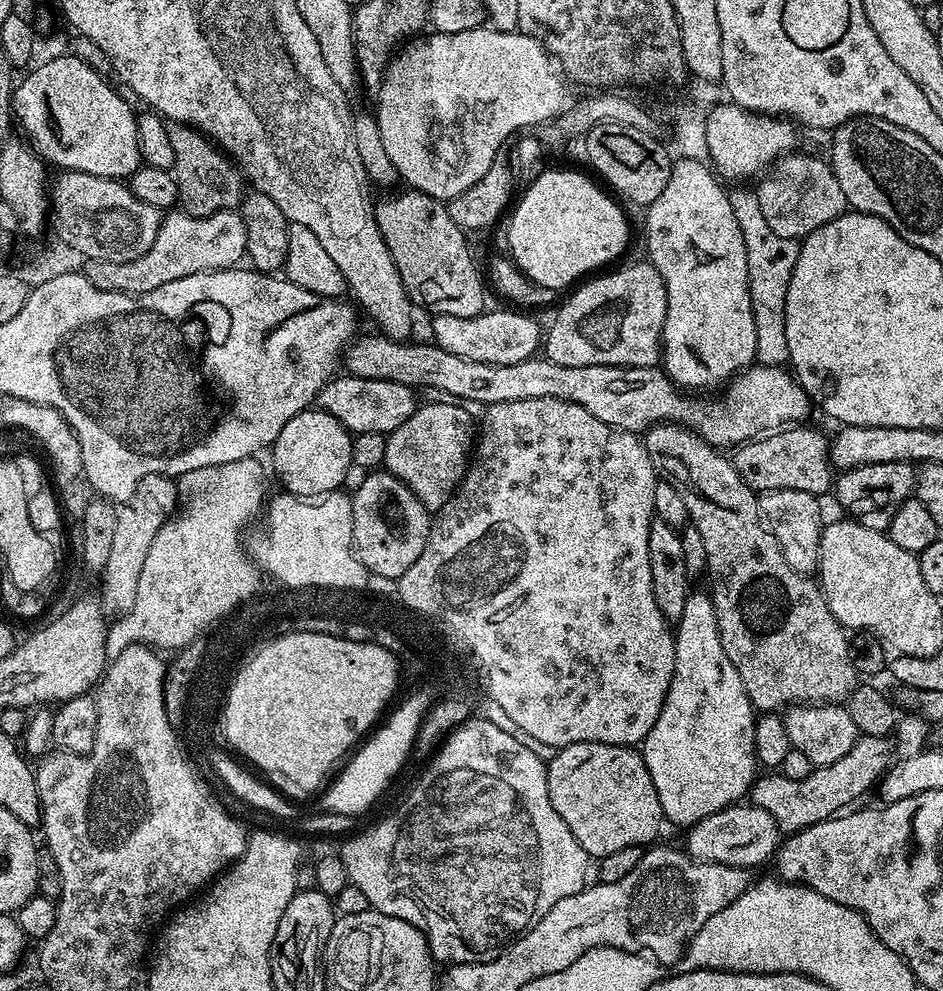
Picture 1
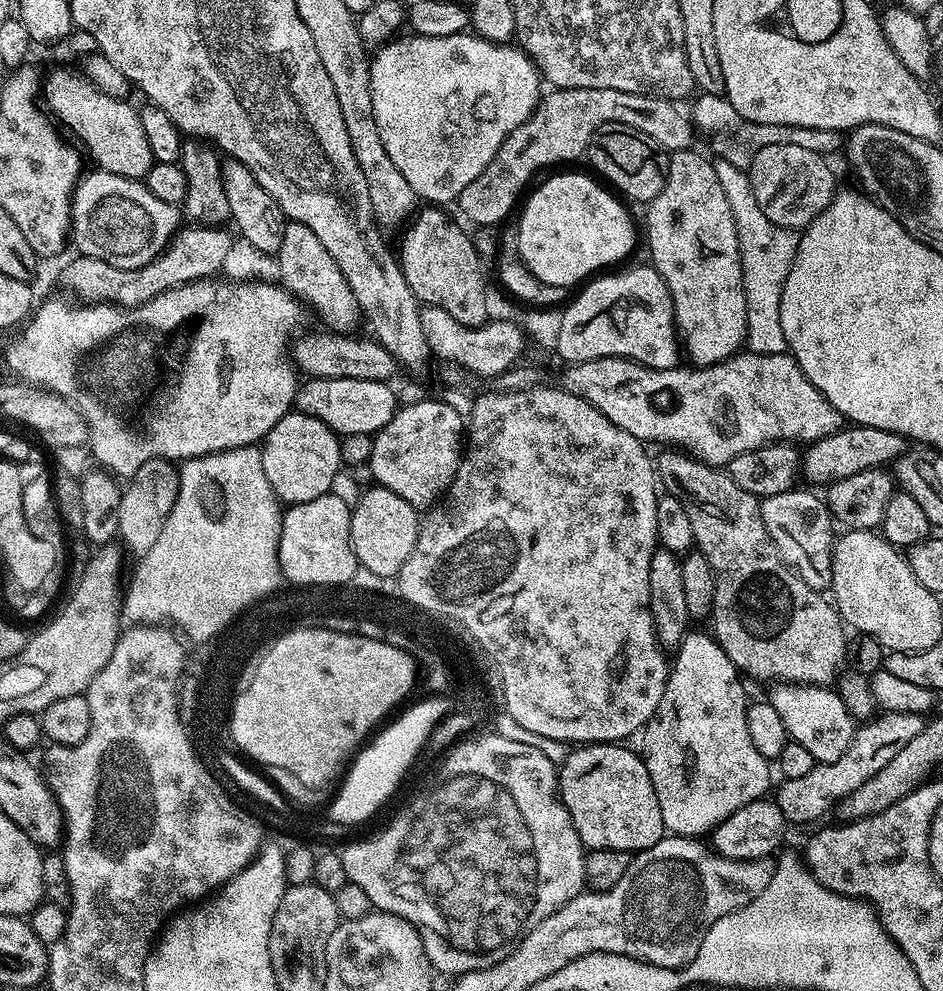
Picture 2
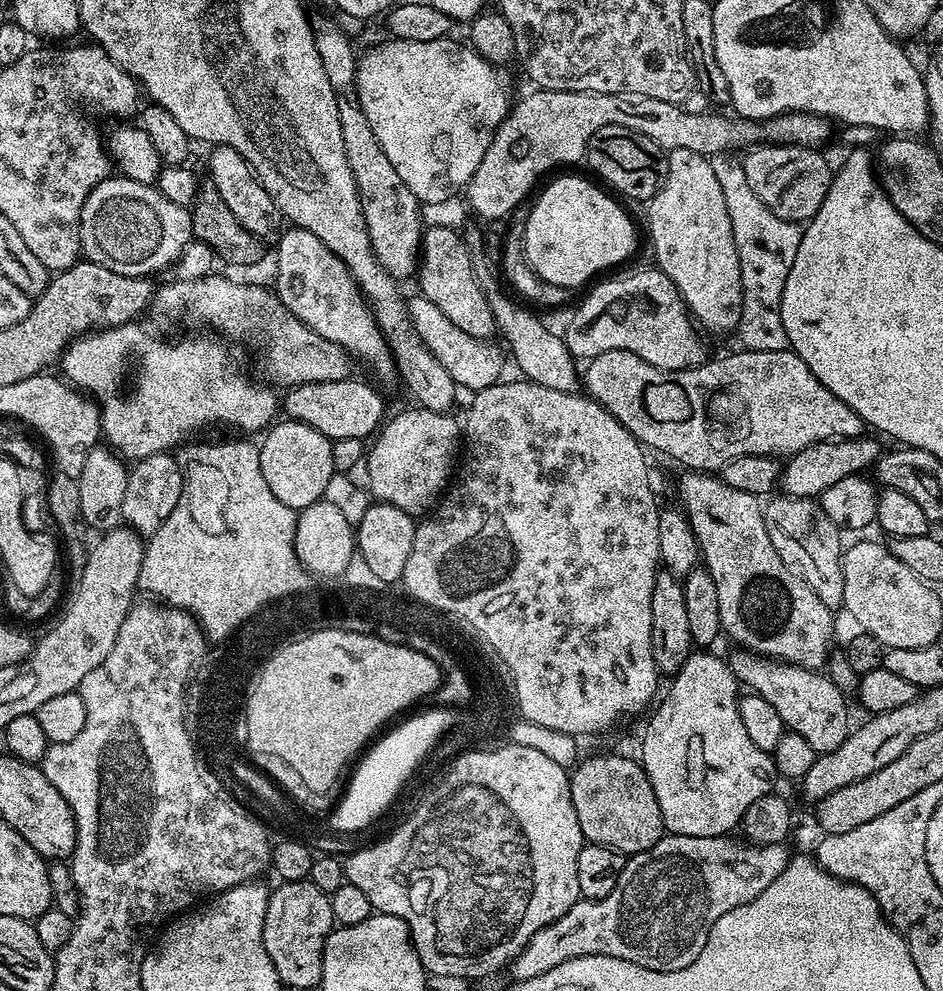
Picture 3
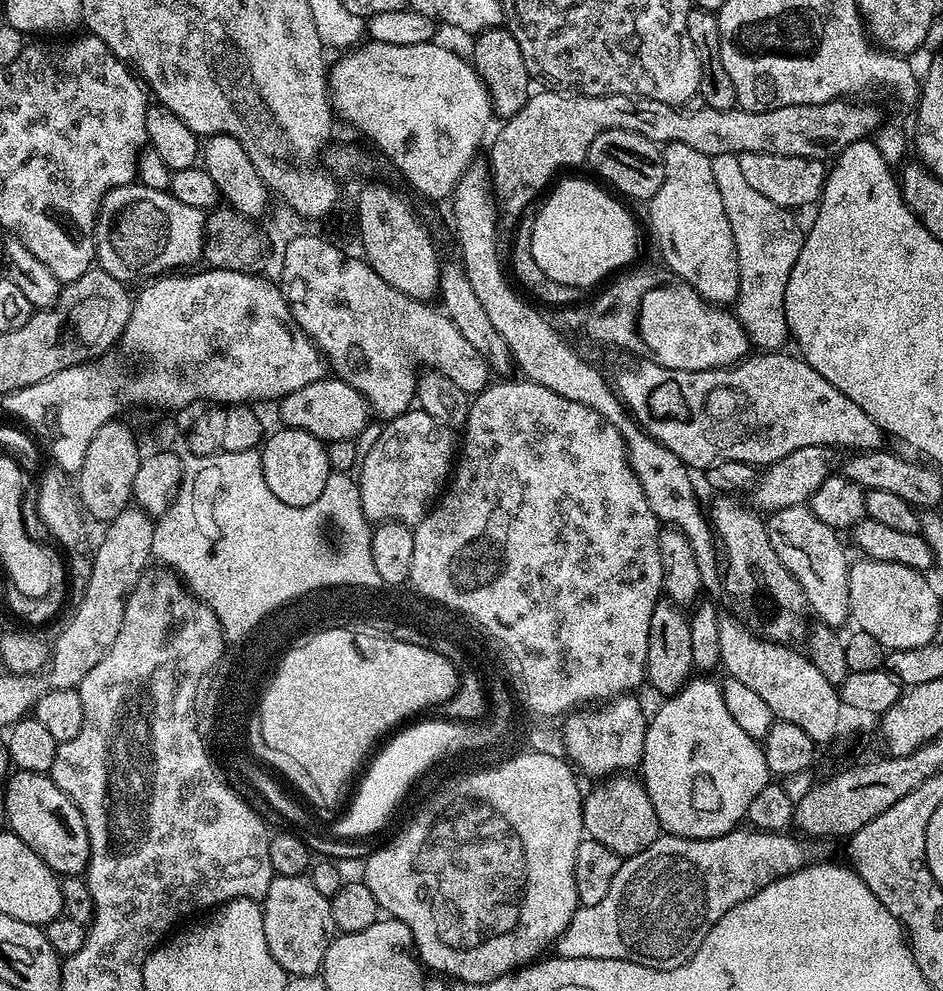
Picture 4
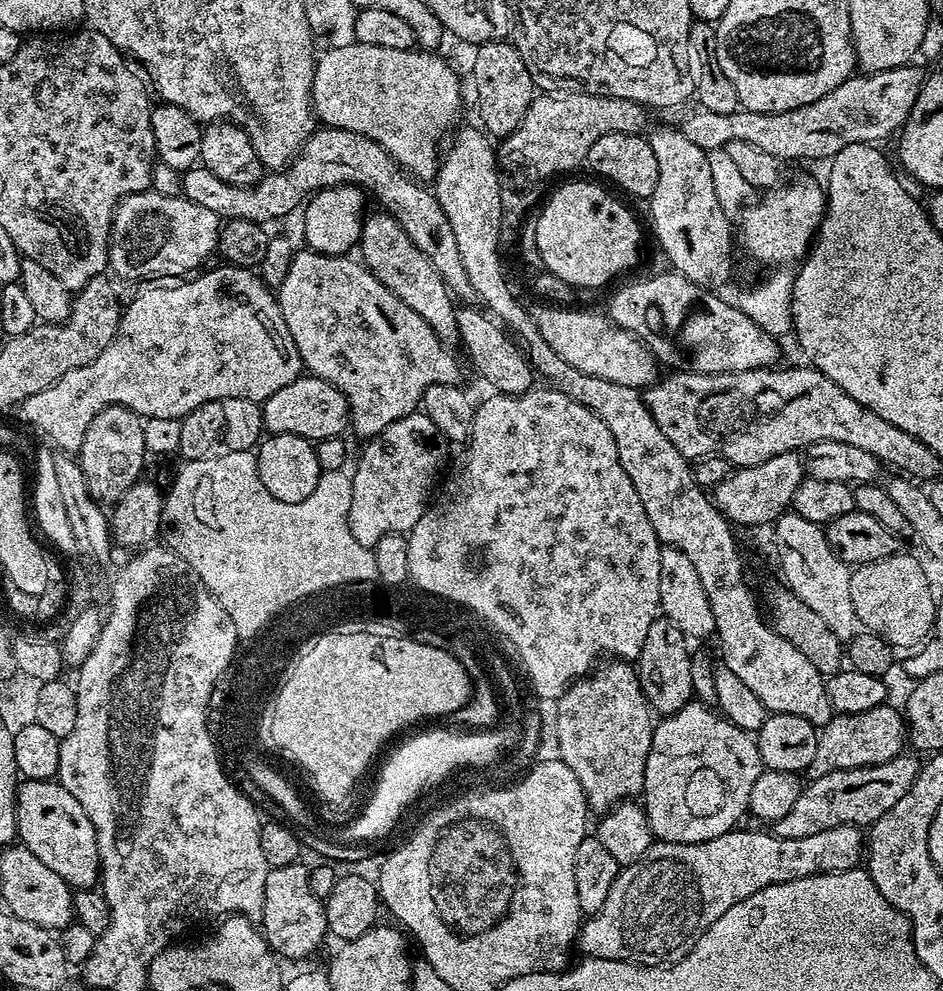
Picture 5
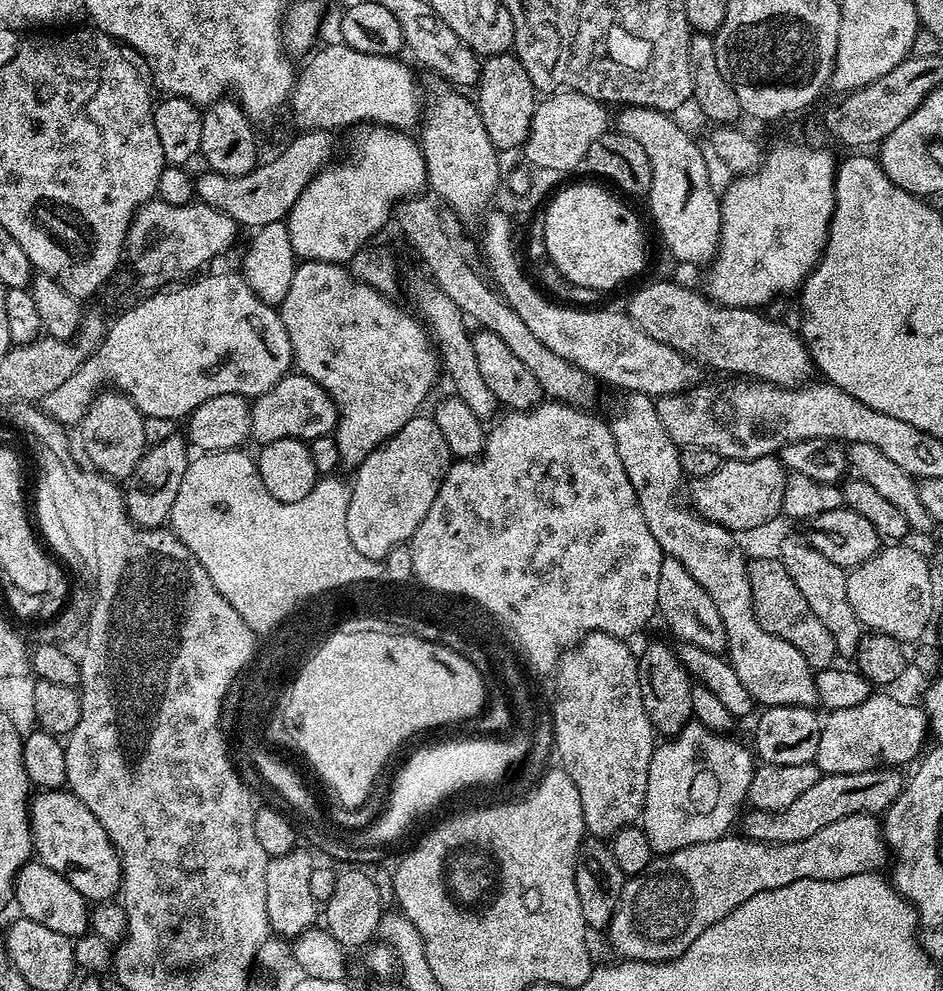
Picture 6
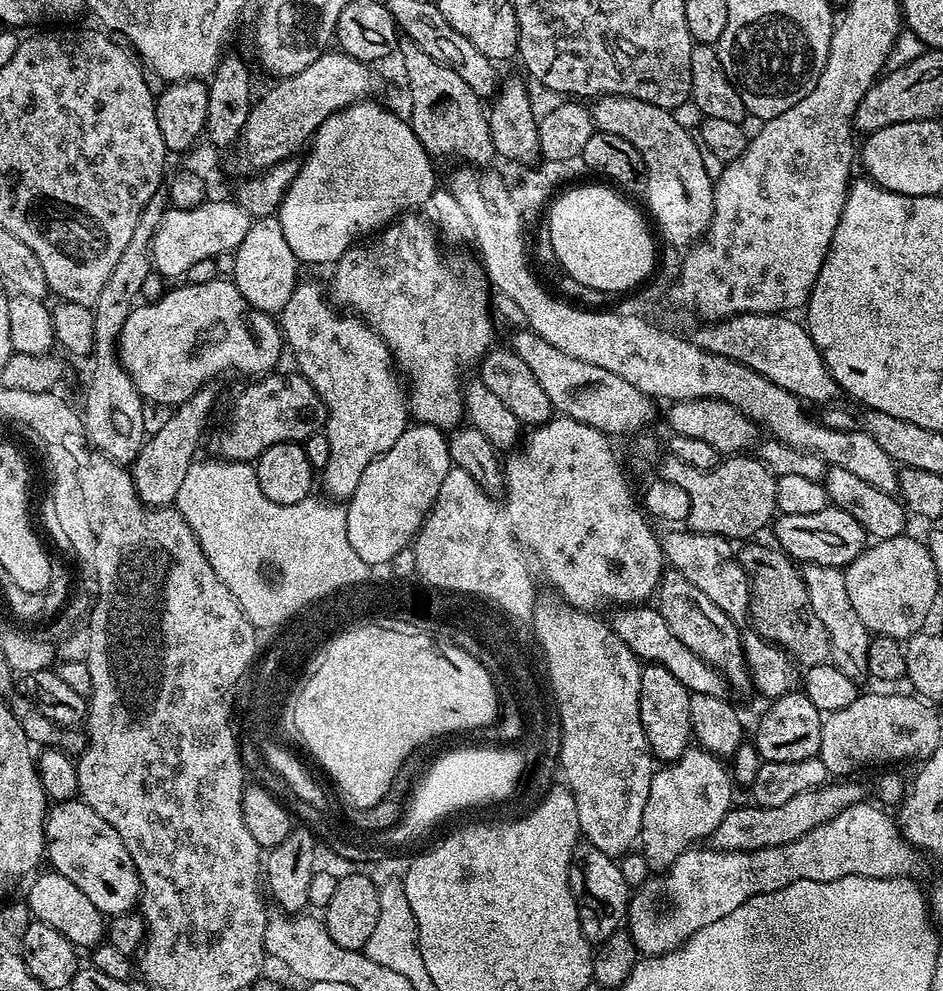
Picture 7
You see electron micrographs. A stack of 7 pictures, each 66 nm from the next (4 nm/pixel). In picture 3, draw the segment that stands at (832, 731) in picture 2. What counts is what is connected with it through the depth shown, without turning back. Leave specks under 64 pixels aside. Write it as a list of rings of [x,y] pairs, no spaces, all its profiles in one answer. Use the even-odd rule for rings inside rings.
[[[736,650],[730,656],[732,673],[745,689],[755,695],[766,698],[774,710],[778,710],[785,729],[794,734],[802,734],[818,754],[827,754],[838,750],[850,731],[848,725],[848,704],[844,693],[834,686],[831,675],[820,670],[802,668],[797,664],[788,664],[785,660],[769,660],[767,656],[758,656],[747,650]]]

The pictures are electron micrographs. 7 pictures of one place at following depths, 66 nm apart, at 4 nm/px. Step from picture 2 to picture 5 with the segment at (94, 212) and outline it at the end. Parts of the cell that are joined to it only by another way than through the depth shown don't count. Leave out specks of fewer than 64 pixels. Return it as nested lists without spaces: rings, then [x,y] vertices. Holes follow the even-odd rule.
[[[151,190],[147,192],[135,192],[130,194],[126,199],[121,200],[120,204],[116,208],[116,213],[112,219],[112,233],[108,239],[108,268],[111,271],[116,271],[118,275],[124,280],[144,280],[140,282],[156,282],[159,276],[168,276],[164,278],[184,278],[189,274],[195,273],[197,269],[201,267],[200,263],[207,258],[211,252],[217,251],[220,243],[220,230],[222,227],[222,217],[218,214],[214,214],[214,210],[205,210],[204,207],[198,206],[198,202],[190,202],[185,200],[183,195],[167,196],[166,194],[158,194]]]

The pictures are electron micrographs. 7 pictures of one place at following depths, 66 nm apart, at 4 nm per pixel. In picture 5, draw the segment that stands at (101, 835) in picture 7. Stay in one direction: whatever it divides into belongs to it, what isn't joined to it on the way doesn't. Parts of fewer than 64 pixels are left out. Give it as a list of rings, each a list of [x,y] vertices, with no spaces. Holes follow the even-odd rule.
[[[55,779],[24,780],[17,787],[16,835],[19,843],[28,848],[30,854],[34,854],[34,858],[39,858],[46,866],[50,866],[50,870],[54,870],[54,874],[58,874],[58,878],[65,880],[69,888],[79,890],[97,887],[102,869],[100,854],[96,849],[94,826],[90,822],[90,818],[86,818],[86,810],[82,810],[78,798],[74,798],[74,794],[70,794],[70,790],[63,788]]]

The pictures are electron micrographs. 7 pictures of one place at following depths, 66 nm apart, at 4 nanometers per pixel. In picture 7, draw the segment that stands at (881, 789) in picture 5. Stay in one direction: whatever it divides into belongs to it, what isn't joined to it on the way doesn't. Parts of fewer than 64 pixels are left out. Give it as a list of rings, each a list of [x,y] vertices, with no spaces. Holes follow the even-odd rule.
[[[840,778],[824,784],[821,788],[806,790],[795,798],[782,802],[782,806],[734,806],[725,816],[715,821],[716,829],[712,832],[711,847],[718,852],[749,852],[794,842],[802,838],[802,834],[810,834],[814,826],[822,826],[822,822],[828,822],[830,818],[846,810],[846,806],[854,806],[865,799],[863,786],[855,784],[854,780]]]

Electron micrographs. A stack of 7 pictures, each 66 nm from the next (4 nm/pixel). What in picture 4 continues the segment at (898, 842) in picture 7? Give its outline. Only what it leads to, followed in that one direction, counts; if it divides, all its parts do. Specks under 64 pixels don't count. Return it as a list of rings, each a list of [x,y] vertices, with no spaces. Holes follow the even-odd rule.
[[[733,830],[718,838],[691,840],[681,836],[661,835],[644,852],[629,856],[610,886],[610,894],[598,906],[580,906],[572,921],[554,948],[563,959],[614,958],[634,962],[638,966],[674,970],[680,968],[702,946],[706,934],[734,906],[746,902],[775,880],[786,878],[809,863],[808,848],[803,839],[795,840],[792,834]]]

